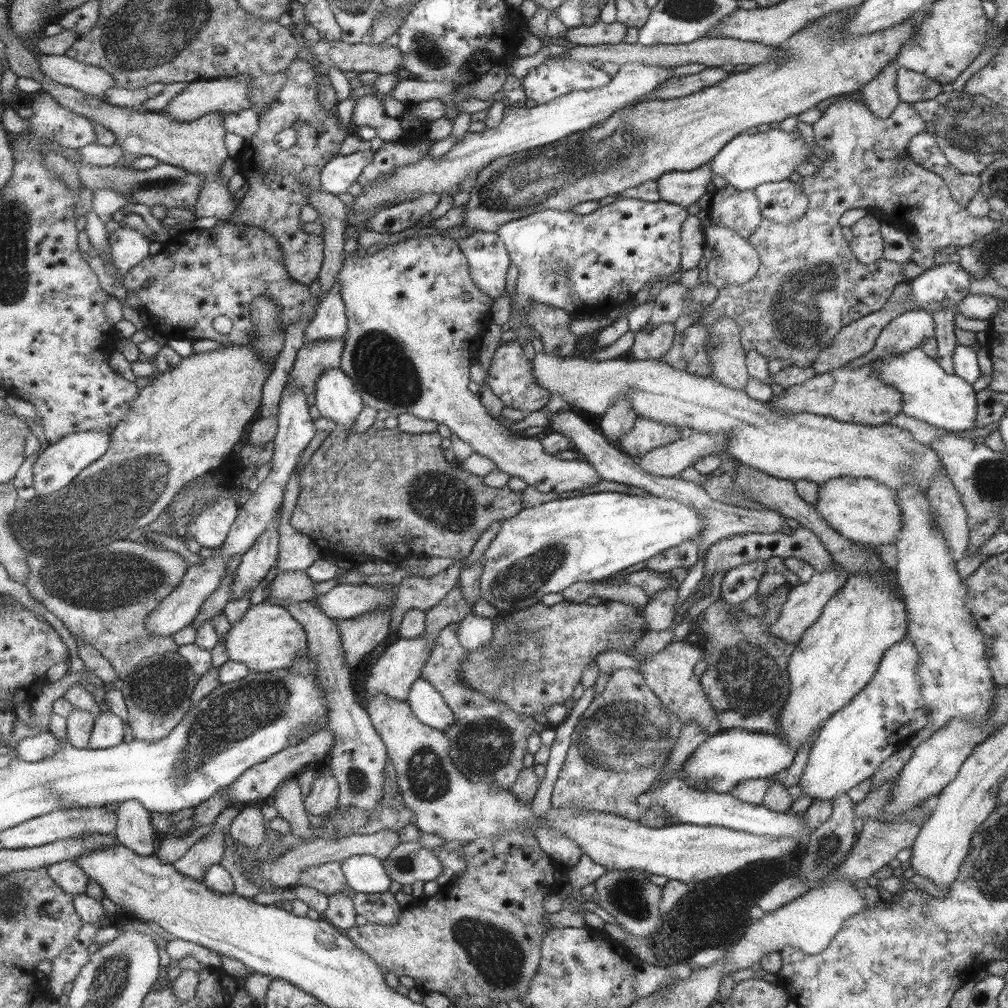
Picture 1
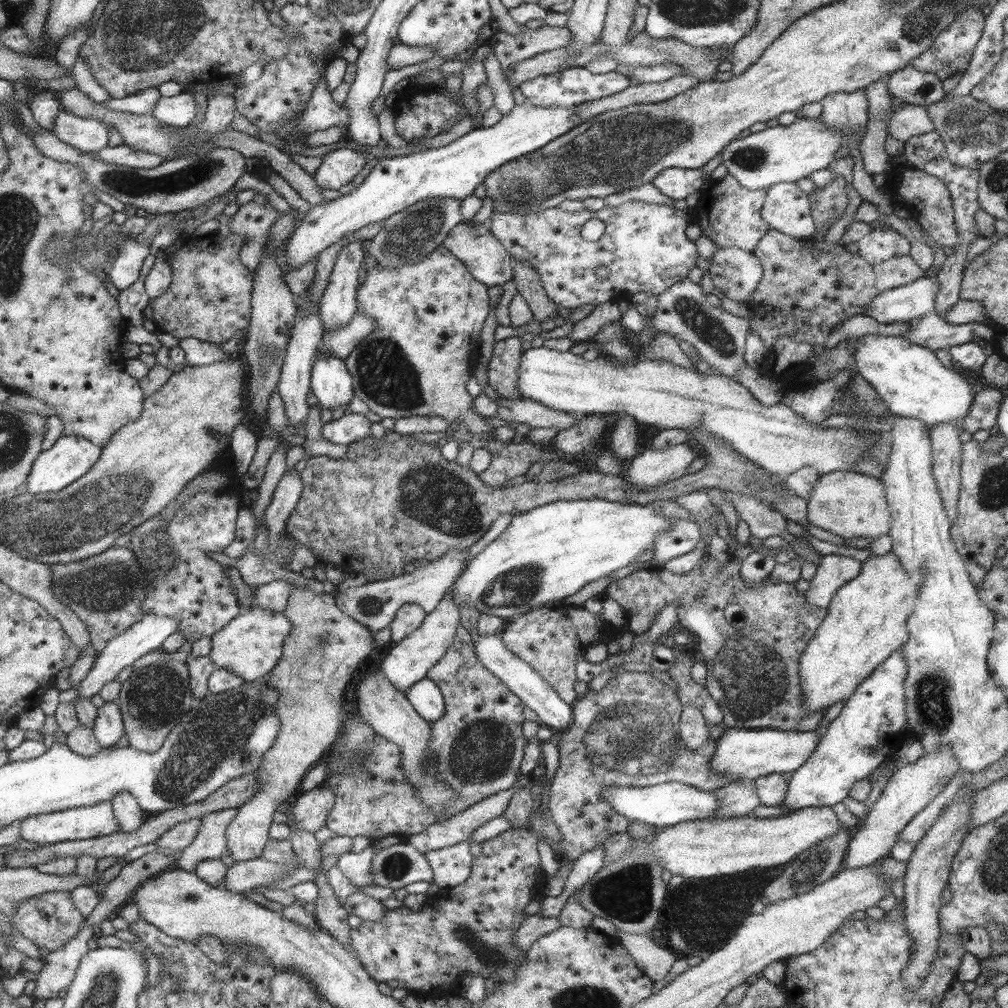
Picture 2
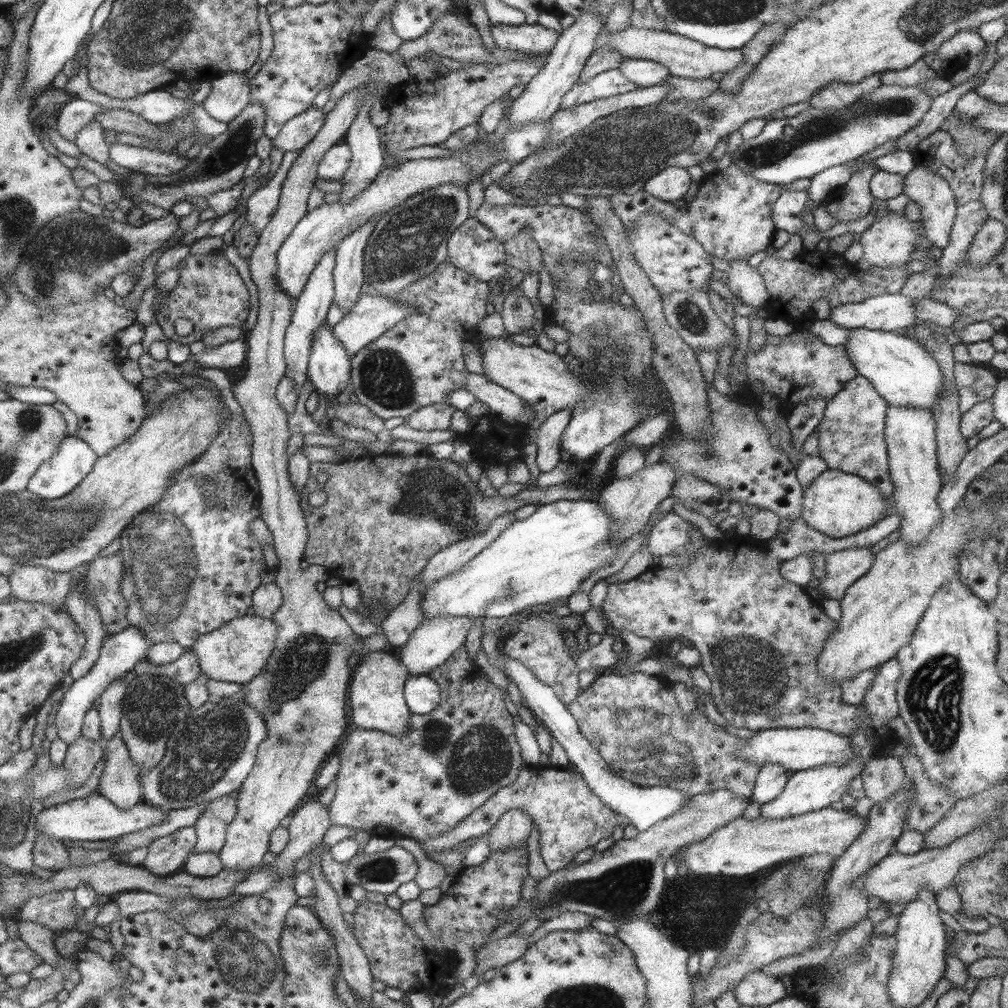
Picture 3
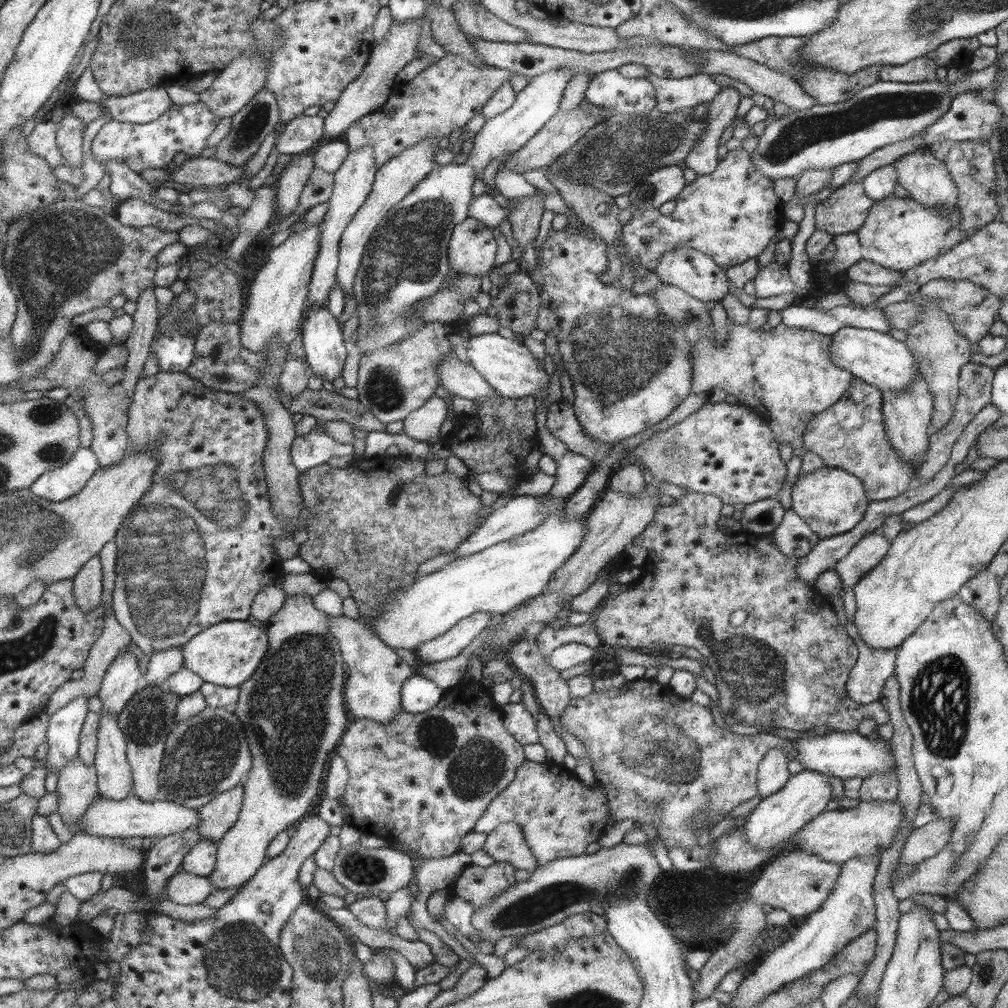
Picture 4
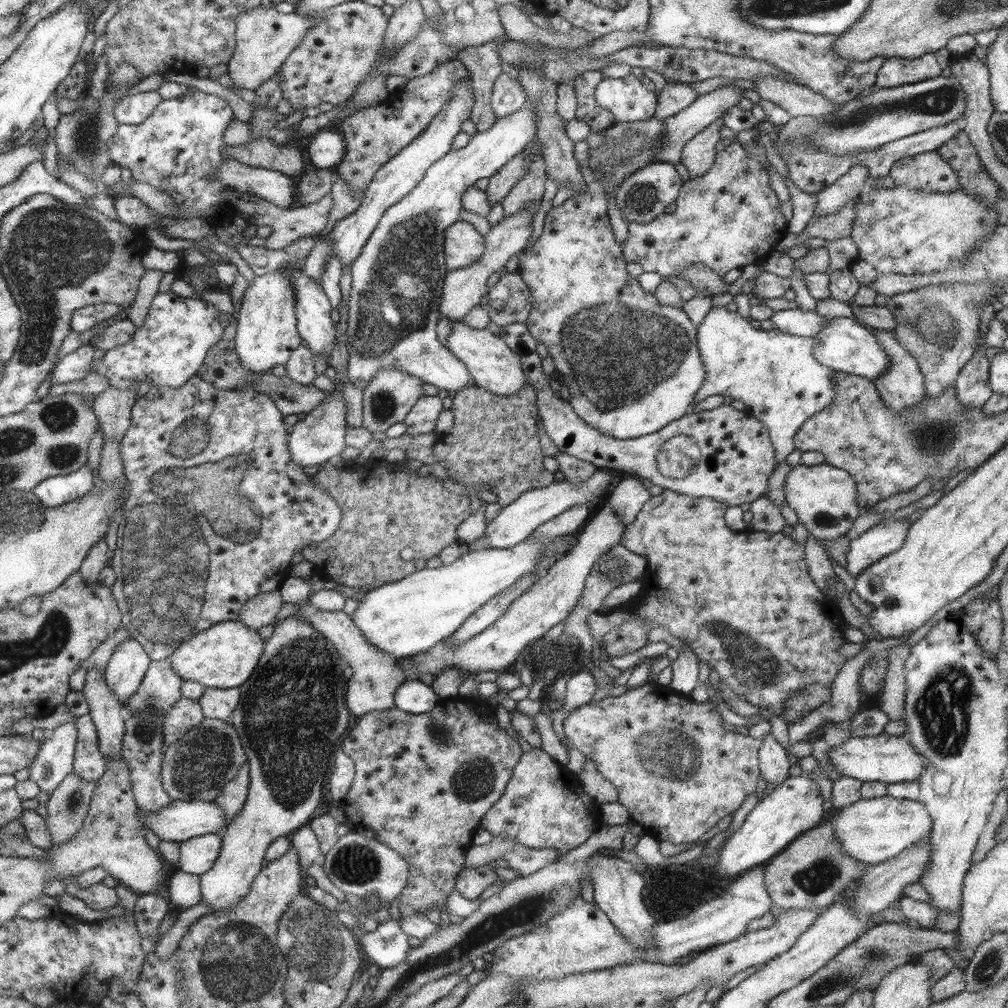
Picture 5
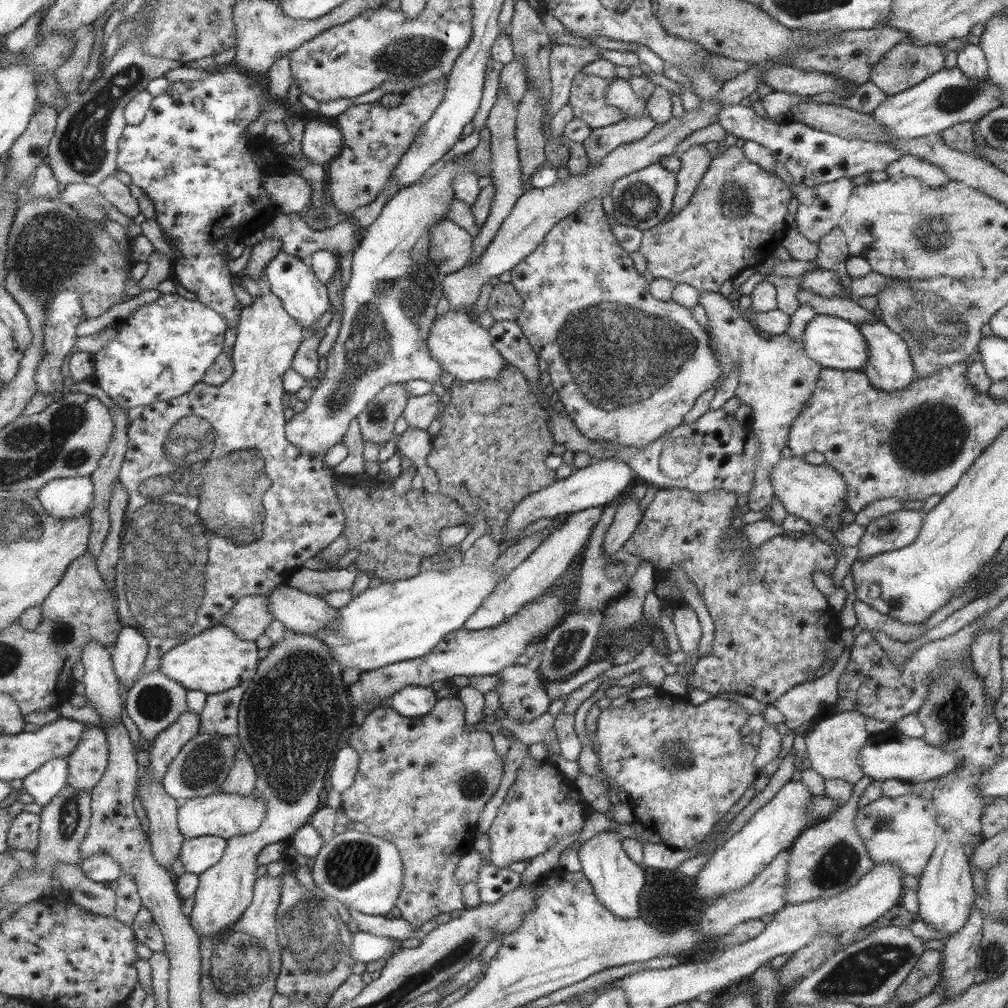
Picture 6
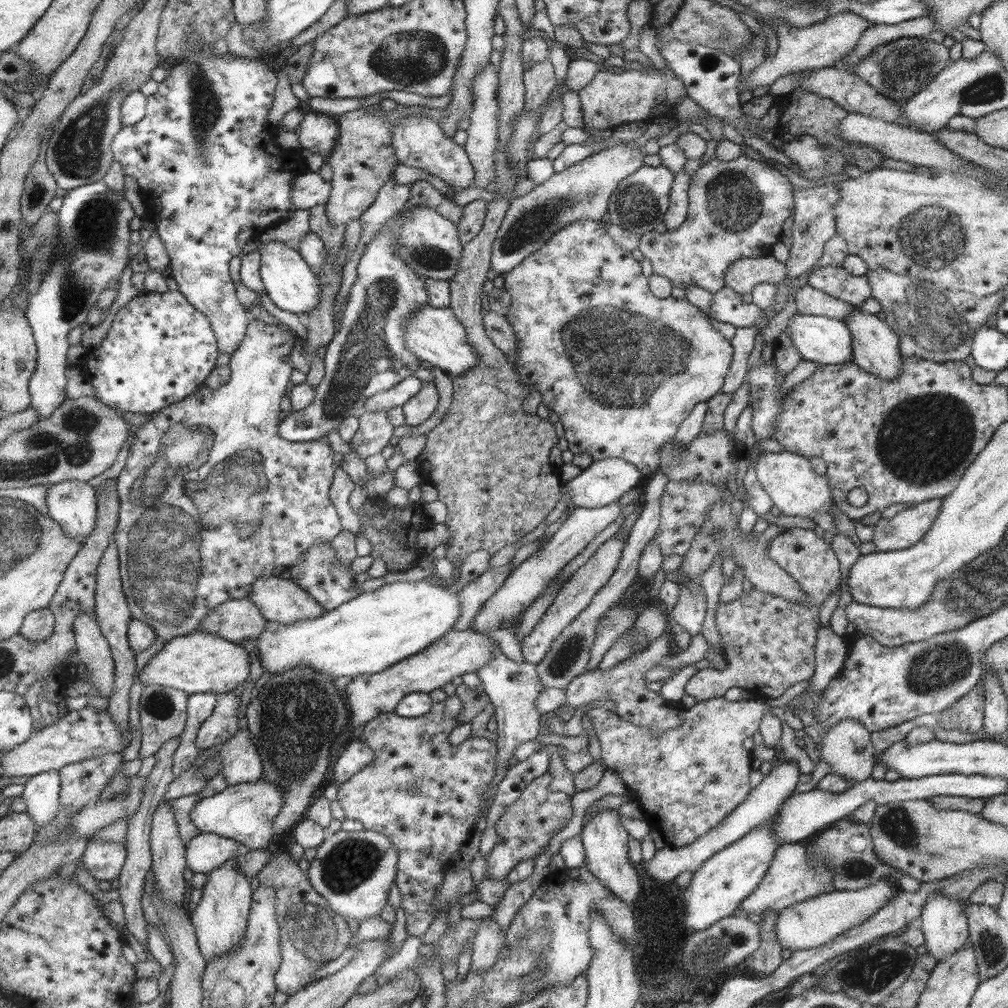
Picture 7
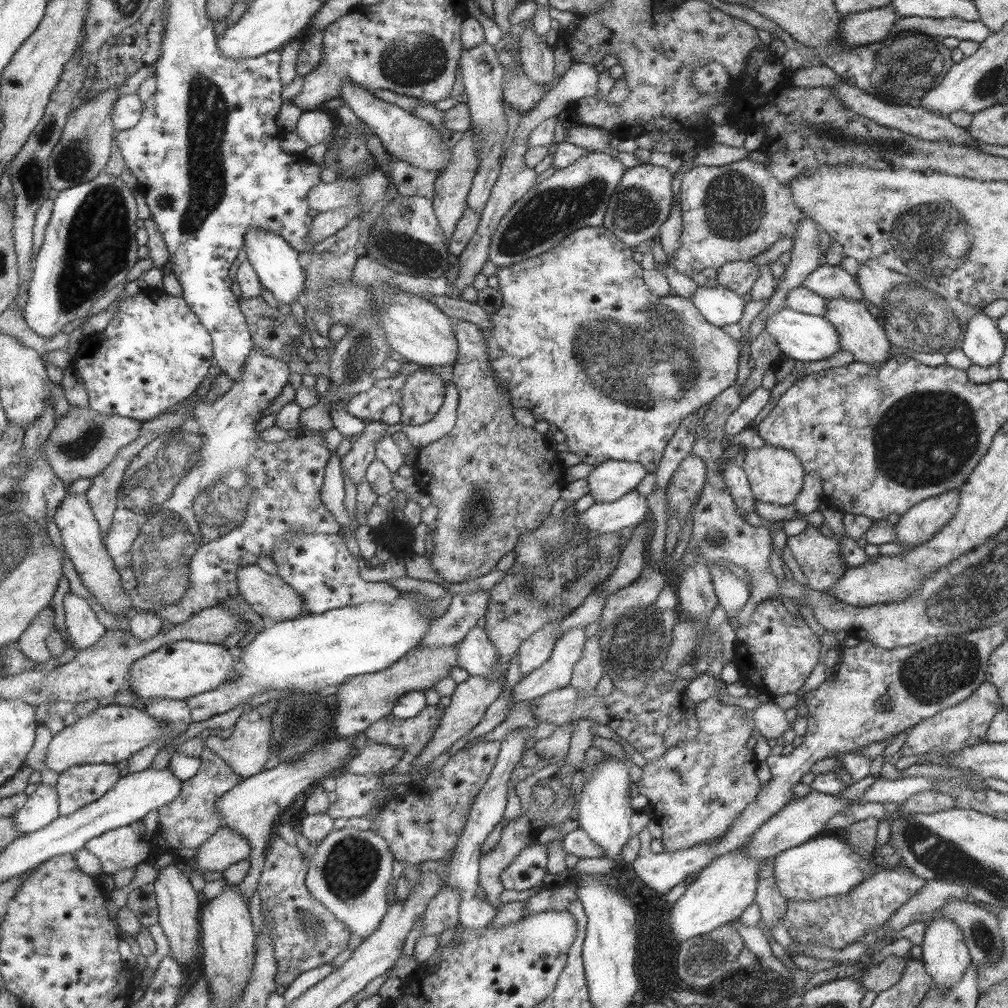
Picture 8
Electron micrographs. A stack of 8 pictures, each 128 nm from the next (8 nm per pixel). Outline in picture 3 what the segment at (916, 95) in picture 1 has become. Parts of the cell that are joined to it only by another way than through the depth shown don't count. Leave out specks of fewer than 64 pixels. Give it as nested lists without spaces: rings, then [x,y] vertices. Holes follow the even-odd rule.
[[[921,59],[907,69],[881,73],[880,84],[885,86],[891,84],[917,86],[933,99],[955,86],[955,84],[951,84],[949,78],[937,77],[935,72],[927,64],[923,63]]]

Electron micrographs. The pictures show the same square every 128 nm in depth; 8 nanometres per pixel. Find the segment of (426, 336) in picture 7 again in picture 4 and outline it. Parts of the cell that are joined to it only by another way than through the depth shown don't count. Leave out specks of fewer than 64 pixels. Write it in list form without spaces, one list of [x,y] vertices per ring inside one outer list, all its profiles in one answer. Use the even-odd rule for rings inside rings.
[[[497,333],[479,334],[467,338],[467,361],[495,389],[500,398],[521,399],[524,397],[547,398],[549,377],[541,363],[525,345],[501,337]]]

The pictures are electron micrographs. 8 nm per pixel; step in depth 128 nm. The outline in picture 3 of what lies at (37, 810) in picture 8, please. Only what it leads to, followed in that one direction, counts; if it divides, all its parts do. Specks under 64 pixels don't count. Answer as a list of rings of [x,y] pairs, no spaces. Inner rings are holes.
[[[133,626],[109,637],[105,641],[97,664],[84,678],[75,681],[70,686],[62,702],[57,706],[54,722],[57,737],[66,743],[68,747],[81,737],[85,717],[89,710],[93,708],[93,702],[100,700],[102,694],[113,682],[125,677],[126,674],[129,674],[133,670],[133,666],[139,662],[141,657],[145,656],[145,650],[149,648],[149,645],[147,639],[145,639],[145,635],[143,635],[143,631],[139,631],[139,629]]]

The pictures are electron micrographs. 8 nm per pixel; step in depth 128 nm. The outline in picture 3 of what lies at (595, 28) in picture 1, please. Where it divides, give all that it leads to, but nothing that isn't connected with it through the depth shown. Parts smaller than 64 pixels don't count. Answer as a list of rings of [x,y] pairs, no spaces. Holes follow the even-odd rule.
[[[495,24],[490,26],[490,34],[496,48],[509,53],[521,55],[539,55],[549,53],[554,47],[559,28],[548,29],[534,24],[519,24],[517,26],[505,26]]]

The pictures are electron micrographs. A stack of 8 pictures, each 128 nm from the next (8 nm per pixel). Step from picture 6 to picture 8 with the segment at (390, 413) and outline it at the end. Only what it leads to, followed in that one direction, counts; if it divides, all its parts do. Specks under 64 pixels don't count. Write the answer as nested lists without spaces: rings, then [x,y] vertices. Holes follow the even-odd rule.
[[[381,421],[369,422],[364,426],[351,450],[340,459],[342,471],[351,478],[353,484],[358,486],[361,480],[365,480],[368,467],[376,461],[374,443],[400,430],[402,427],[399,424],[388,426]]]

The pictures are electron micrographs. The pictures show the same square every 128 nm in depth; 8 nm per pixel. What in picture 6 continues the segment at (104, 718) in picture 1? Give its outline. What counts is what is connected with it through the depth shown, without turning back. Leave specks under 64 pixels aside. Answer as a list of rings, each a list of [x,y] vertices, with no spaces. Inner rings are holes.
[[[133,626],[124,627],[112,647],[117,679],[127,688],[133,687],[140,676],[141,666],[148,651],[148,642]]]

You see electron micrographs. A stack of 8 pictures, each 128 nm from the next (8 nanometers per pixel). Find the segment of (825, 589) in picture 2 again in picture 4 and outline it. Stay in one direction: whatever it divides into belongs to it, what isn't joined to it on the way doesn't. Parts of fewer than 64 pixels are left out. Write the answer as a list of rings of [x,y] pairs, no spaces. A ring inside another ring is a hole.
[[[880,530],[862,537],[845,557],[837,561],[834,571],[841,580],[843,588],[852,588],[860,578],[884,560],[890,548],[889,540],[885,539]]]

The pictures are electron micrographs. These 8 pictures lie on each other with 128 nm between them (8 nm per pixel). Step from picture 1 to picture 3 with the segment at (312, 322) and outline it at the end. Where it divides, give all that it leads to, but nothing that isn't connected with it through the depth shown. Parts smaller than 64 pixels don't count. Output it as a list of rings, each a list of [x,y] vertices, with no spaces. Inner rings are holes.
[[[375,218],[367,220],[357,230],[339,240],[335,248],[332,302],[345,313],[356,304],[357,294],[361,292],[364,282],[364,247],[368,244],[375,222]]]

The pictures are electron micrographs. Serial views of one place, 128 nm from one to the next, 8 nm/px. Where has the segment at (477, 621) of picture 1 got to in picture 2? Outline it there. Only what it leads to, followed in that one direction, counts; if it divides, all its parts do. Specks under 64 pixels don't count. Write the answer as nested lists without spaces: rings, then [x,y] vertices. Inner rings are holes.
[[[499,633],[493,635],[479,635],[477,641],[473,642],[473,651],[484,665],[485,670],[494,674],[514,695],[521,699],[521,703],[528,710],[533,710],[537,715],[536,722],[548,727],[553,732],[564,732],[572,722],[572,706],[565,704],[557,692],[550,688],[550,685],[527,664],[517,658],[513,652],[509,652],[502,643]]]

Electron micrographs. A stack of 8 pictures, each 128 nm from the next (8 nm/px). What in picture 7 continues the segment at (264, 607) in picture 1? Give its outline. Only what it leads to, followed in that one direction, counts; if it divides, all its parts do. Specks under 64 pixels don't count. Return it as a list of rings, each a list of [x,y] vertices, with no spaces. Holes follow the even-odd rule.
[[[193,630],[167,641],[160,651],[147,660],[139,671],[138,679],[144,686],[157,684],[179,689],[188,695],[213,693],[219,696],[245,683],[247,676],[249,655],[239,643],[229,642],[207,631]]]

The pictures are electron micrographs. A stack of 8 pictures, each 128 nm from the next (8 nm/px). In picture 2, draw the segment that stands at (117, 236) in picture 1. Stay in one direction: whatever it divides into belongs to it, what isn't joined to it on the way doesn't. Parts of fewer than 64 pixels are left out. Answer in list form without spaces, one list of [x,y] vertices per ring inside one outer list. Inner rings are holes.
[[[123,239],[119,245],[119,257],[113,260],[112,267],[108,273],[109,280],[119,290],[125,290],[139,276],[141,262],[149,254],[149,247],[135,241],[135,239]]]

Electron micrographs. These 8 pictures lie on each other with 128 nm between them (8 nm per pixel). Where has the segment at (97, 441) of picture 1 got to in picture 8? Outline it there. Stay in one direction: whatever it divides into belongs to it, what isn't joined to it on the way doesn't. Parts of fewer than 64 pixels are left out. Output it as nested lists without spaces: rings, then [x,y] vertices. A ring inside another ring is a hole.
[[[69,493],[63,503],[57,509],[55,521],[60,529],[62,545],[66,556],[73,562],[73,566],[81,578],[87,591],[100,603],[102,608],[115,616],[121,613],[133,612],[133,602],[129,592],[125,590],[123,576],[117,568],[113,556],[108,552],[104,540],[100,522],[93,512],[89,497],[84,494],[75,495]]]

